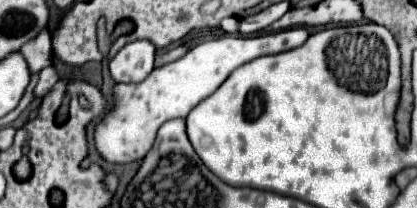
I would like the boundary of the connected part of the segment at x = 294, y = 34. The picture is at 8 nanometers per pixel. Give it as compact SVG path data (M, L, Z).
M305 28L283 30L257 38L223 36L201 42L173 64L153 68L153 72L139 84L115 84L113 106L95 126L95 148L99 156L109 164L129 164L141 160L151 150L155 134L163 122L187 116L203 98L213 94L235 68L267 54L281 54L299 48L307 38L309 34Z

